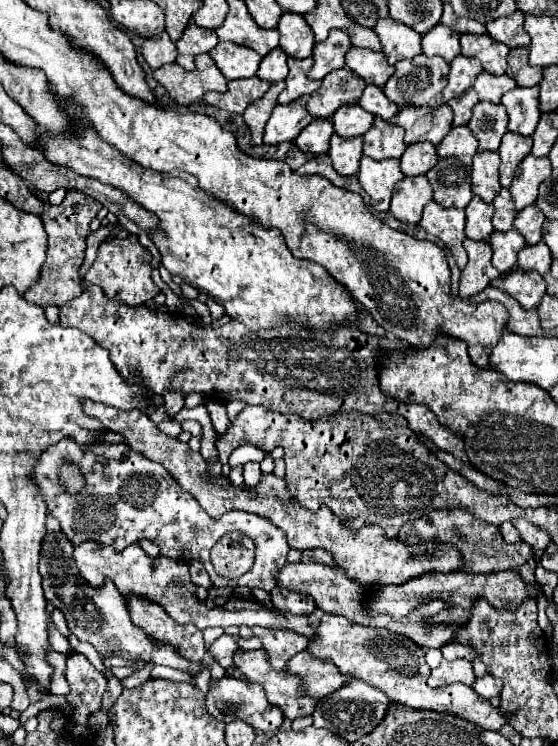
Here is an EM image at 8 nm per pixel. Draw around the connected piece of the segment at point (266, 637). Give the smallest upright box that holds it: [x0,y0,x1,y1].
[256,627,308,669]

